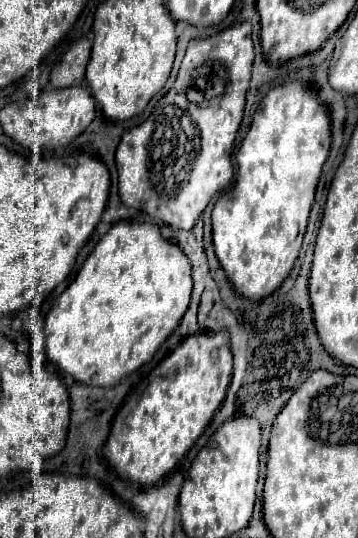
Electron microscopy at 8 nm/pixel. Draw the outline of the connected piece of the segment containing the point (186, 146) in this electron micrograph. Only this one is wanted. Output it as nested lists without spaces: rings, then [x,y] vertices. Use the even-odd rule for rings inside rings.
[[[249,21],[233,25],[209,39],[189,43],[173,89],[157,103],[155,111],[143,125],[125,131],[117,147],[115,161],[119,171],[119,197],[127,207],[141,209],[173,229],[191,231],[209,201],[233,183],[235,169],[231,153],[245,111],[251,63],[253,41]],[[213,59],[227,67],[229,83],[225,93],[211,99],[207,105],[191,103],[185,97],[191,73],[197,65]]]

